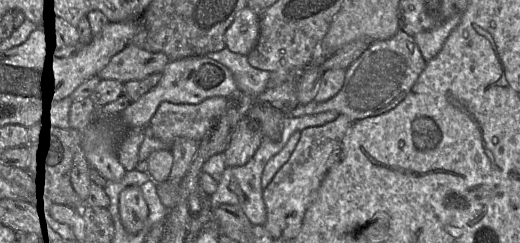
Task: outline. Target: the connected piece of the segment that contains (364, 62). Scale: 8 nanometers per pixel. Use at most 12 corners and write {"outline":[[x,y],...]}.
{"outline":[[401,29],[374,41],[345,73],[342,89],[286,118],[337,111],[353,122],[384,114],[425,67]]}

